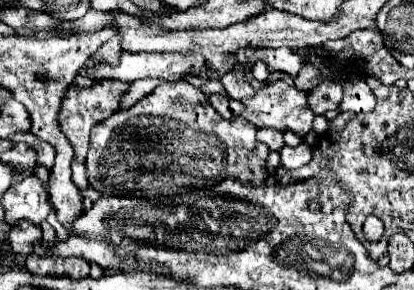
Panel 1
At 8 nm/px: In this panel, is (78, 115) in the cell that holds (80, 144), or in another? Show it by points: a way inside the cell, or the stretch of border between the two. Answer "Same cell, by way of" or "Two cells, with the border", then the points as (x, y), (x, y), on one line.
Same cell, by way of (74, 130)

